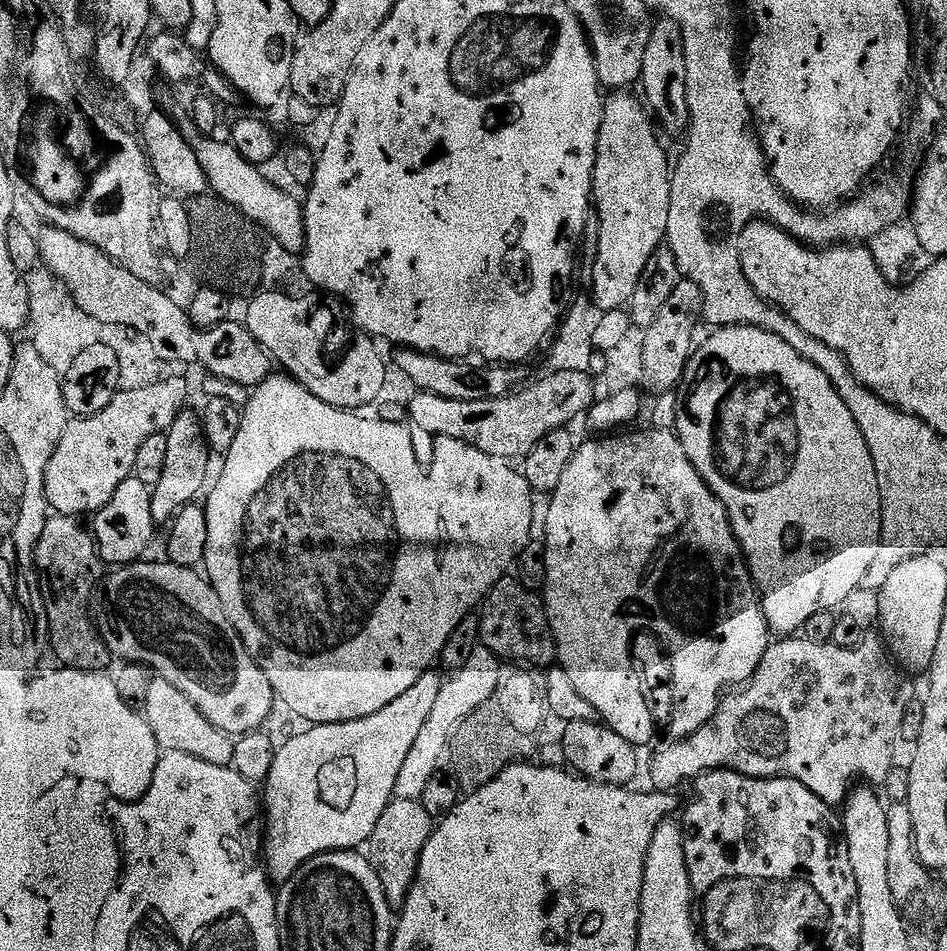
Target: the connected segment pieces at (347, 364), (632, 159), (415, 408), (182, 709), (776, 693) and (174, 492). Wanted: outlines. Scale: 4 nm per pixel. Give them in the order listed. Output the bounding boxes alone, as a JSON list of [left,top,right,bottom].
[[248,290,389,410],[590,90,670,313],[406,372,597,462],[142,678,236,768],[652,638,913,806],[151,408,212,526]]

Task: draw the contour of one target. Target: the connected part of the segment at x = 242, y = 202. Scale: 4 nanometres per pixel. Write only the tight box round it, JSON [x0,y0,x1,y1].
[179,123,305,255]

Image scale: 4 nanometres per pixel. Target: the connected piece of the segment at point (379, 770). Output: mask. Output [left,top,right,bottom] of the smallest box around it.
[262,670,444,884]

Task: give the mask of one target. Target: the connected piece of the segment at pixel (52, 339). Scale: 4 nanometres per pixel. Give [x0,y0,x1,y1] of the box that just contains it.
[25,264,102,373]

